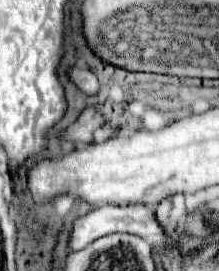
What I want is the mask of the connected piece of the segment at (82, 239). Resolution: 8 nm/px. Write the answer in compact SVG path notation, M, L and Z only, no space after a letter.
M107 204L107 206L101 206L101 208L91 210L87 216L79 218L73 224L73 234L71 234L69 246L71 246L71 250L81 250L87 244L91 244L93 240L97 240L101 236L107 236L107 234L113 234L113 232L129 232L129 234L141 236L145 240L157 240L157 238L163 238L165 236L165 228L157 220L155 210L151 206L141 206L141 204L113 206L113 204Z

